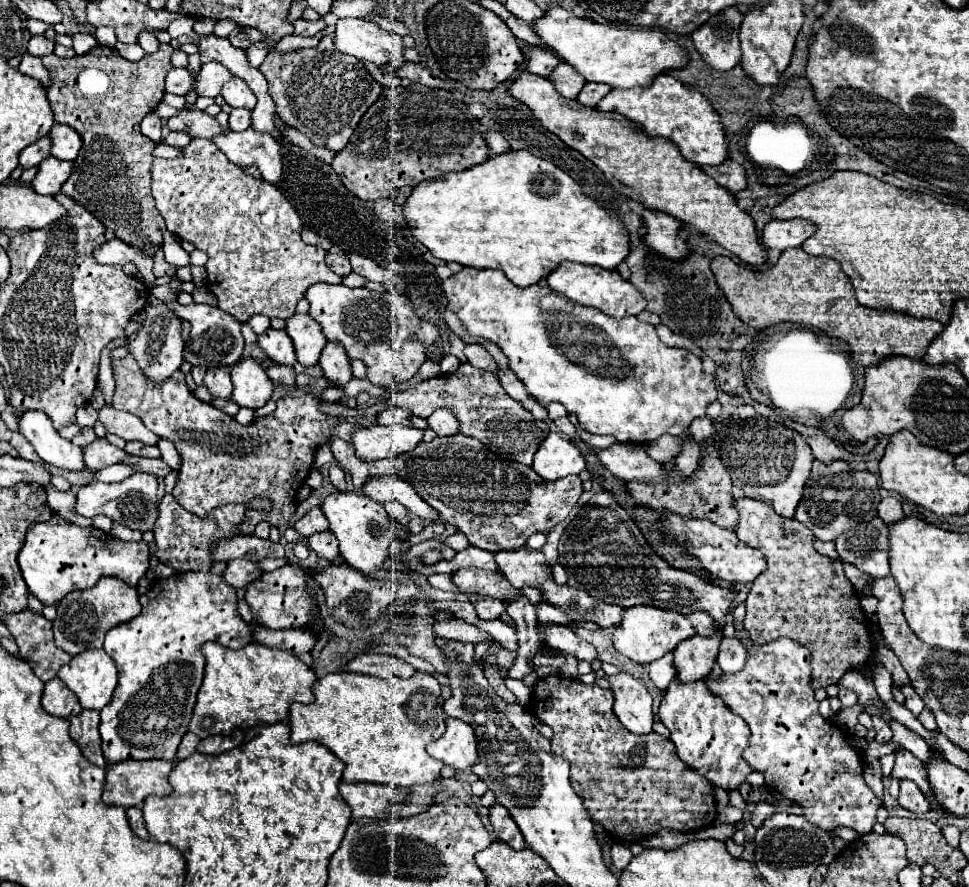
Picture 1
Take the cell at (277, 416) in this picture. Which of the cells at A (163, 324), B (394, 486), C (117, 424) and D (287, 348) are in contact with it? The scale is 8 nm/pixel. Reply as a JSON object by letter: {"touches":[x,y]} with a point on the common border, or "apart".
{"A":{"touches":[144,371]},"B":"apart","C":{"touches":[138,418]},"D":"apart"}

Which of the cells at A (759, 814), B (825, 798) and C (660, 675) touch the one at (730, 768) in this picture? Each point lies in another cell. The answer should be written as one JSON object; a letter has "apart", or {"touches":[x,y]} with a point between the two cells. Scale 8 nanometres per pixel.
{"A":"apart","B":{"touches":[738,716]},"C":{"touches":[668,685]}}

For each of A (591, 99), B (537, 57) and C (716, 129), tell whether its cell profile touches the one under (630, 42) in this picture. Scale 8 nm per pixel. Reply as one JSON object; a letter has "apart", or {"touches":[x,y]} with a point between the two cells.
{"A":{"touches":[600,82]},"B":{"touches":[552,52]},"C":{"touches":[639,85]}}

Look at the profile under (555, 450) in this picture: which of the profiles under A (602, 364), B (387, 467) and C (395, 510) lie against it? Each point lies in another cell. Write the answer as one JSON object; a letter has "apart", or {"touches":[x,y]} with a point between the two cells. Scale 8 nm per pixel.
{"A":"apart","B":{"touches":[551,480]},"C":"apart"}

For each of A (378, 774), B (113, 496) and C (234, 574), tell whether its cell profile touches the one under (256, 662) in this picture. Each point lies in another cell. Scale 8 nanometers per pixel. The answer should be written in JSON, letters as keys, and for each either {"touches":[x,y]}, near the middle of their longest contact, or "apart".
{"A":{"touches":[302,702]},"B":"apart","C":"apart"}

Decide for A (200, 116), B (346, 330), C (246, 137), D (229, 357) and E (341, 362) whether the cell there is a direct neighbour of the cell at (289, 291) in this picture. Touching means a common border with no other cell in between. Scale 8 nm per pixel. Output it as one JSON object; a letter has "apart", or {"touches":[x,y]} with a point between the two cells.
{"A":{"touches":[201,139]},"B":{"touches":[322,282]},"C":{"touches":[225,154]},"D":{"touches":[230,314]},"E":"apart"}

